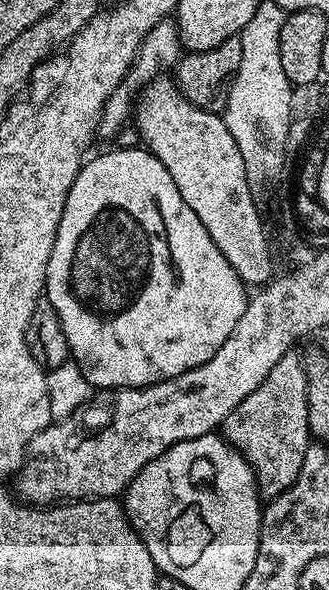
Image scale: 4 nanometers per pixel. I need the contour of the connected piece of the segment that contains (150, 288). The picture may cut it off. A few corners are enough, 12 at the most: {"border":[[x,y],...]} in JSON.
{"border":[[147,149],[86,162],[44,298],[97,389],[215,357],[246,284]]}

